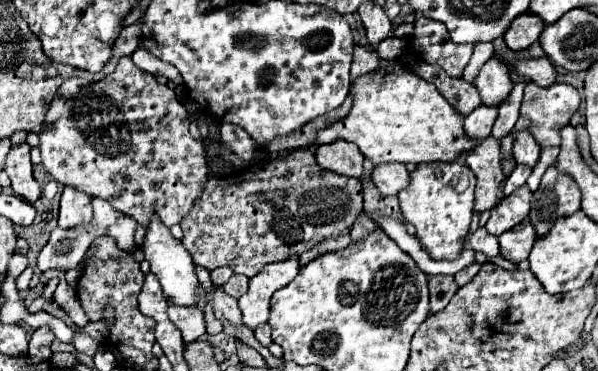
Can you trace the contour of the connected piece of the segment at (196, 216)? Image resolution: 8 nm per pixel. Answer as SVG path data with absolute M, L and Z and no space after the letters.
M295 149L291 151L287 157L277 157L269 163L263 163L263 165L251 165L251 167L245 167L245 169L239 169L231 175L211 175L201 191L201 197L195 201L195 207L181 219L181 229L183 229L183 245L185 249L191 253L195 265L201 265L209 271L217 269L217 267L223 267L223 265L229 265L235 273L241 273L241 275L247 275L247 277L255 277L267 263L273 263L273 261L283 261L283 259L289 259L293 255L301 255L305 251L309 251L311 247L315 247L317 243L323 243L327 239L337 239L337 237L343 237L343 235L349 235L355 219L363 213L363 189L361 189L361 181L355 179L355 177L339 177L327 169L321 169L315 161L315 155L309 151L309 149Z

